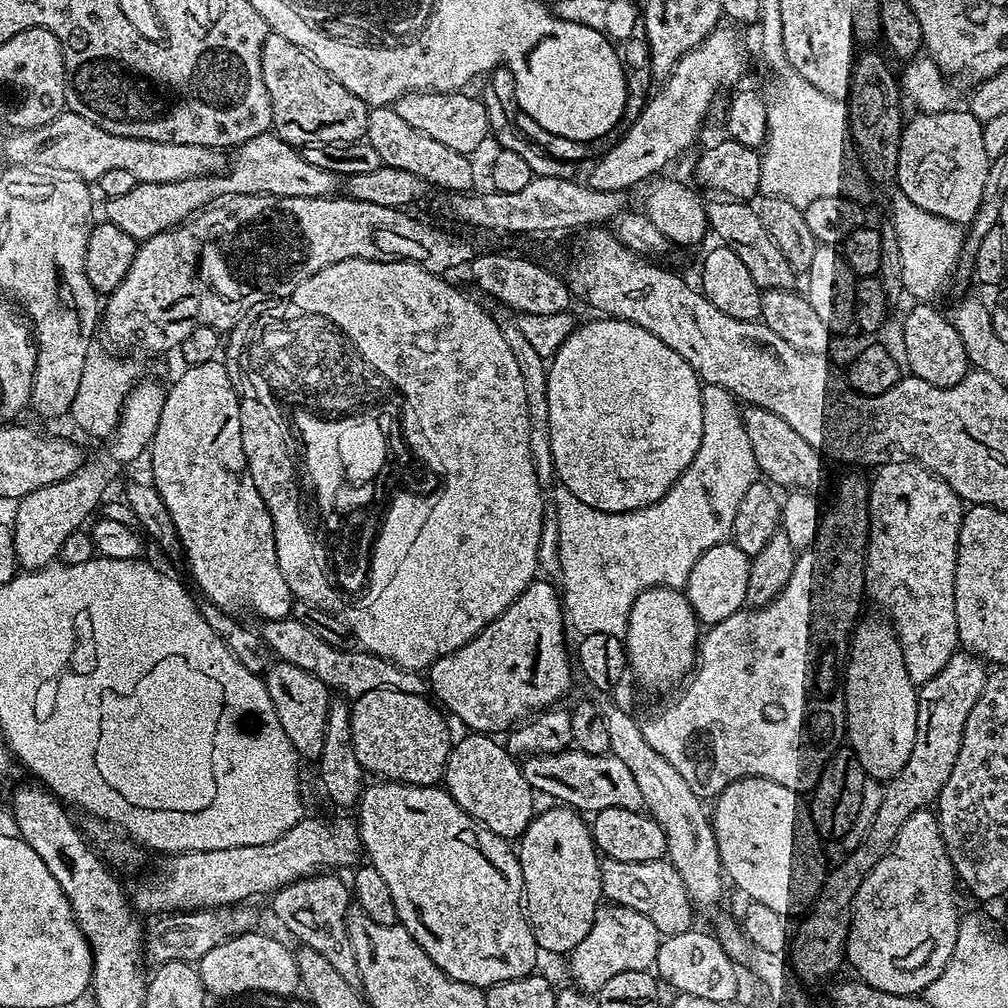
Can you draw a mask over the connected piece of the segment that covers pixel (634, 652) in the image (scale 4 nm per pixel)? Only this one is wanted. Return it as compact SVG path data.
M661 586L640 592L632 604L628 614L628 629L622 637L633 678L648 692L664 692L672 687L675 689L697 663L698 637L701 632L701 625L683 591Z

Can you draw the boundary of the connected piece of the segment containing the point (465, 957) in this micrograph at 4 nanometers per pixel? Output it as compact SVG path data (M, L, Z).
M395 782L372 783L369 783L364 791L360 793L358 805L360 843L366 853L366 860L368 856L367 863L376 868L378 874L382 874L386 886L390 886L390 895L394 897L397 921L404 925L404 929L414 938L414 942L418 942L418 946L422 946L422 950L426 950L428 957L450 978L454 978L458 982L472 984L475 988L481 990L487 990L491 984L510 982L523 976L533 975L535 968L532 967L536 964L538 949L536 939L532 933L532 925L528 923L526 915L524 879L520 869L520 857L514 851L513 845L505 840L503 836L494 834L490 829L483 828L474 818L470 818L470 814L461 810L458 802L454 802L454 798L443 786L418 786L417 784L398 784Z

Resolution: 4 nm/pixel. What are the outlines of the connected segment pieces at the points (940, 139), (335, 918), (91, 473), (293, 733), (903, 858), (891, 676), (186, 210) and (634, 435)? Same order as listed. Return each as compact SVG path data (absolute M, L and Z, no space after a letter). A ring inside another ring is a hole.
M952 111L920 112L903 125L894 184L914 206L967 226L978 214L990 161L982 142L983 123L967 111Z
M317 874L287 884L271 897L272 912L276 920L288 932L293 932L305 948L318 950L346 982L355 988L361 987L358 958L354 958L354 946L350 946L348 913L350 911L350 888L336 874Z
M82 466L70 478L42 486L19 500L17 520L12 524L16 561L24 570L46 568L57 559L64 543L84 524L92 511L101 507L108 480L96 468ZM104 496L104 497L103 497ZM101 499L101 500L100 500Z
M283 662L273 663L267 669L266 683L274 710L278 710L278 722L282 722L282 730L286 730L286 738L290 738L297 757L301 761L319 761L322 746L326 746L326 714L330 699L328 687L318 682L314 674L306 674L306 670Z
M925 810L910 814L906 826L898 830L894 846L866 874L862 886L852 903L852 925L848 931L846 960L857 977L890 994L914 996L923 993L946 970L950 954L954 954L956 939L960 937L961 917L956 917L956 900L952 895L958 889L958 879L953 872L950 858L940 829L940 817L935 811Z
M887 619L862 620L850 637L850 659L842 672L846 736L852 739L851 751L856 753L865 773L871 779L887 782L906 766L910 750L914 750L918 688L904 665L896 629Z
M271 131L244 140L231 156L223 174L211 174L195 180L179 180L173 184L137 183L136 188L130 190L130 194L121 194L119 198L107 198L103 201L103 219L109 224L118 226L118 230L126 230L130 238L143 242L154 234L179 228L197 212L221 198L230 196L329 197L338 183L335 175L323 172L318 166L310 166L304 155L293 145Z
M596 318L589 324L581 323L561 344L555 356L547 365L548 396L549 396L549 424L550 450L553 454L553 470L555 479L574 498L586 502L586 506L594 506L603 512L633 512L639 508L650 506L658 502L674 486L674 482L688 469L690 462L694 462L694 454L698 454L698 446L702 442L702 381L696 371L682 358L682 354L674 354L666 342L654 338L642 326L631 324L625 320L615 318Z

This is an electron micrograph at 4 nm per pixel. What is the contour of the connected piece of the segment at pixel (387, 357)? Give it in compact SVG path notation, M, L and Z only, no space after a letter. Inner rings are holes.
M343 260L318 270L318 274L306 278L306 282L302 282L302 286L298 286L290 297L295 305L300 308L310 308L312 311L325 313L324 328L320 328L322 326L320 322L314 322L314 328L312 328L312 324L308 328L308 322L304 324L304 320L298 320L300 322L300 330L304 328L306 334L310 330L310 336L316 338L314 340L316 342L316 350L314 350L312 368L310 368L310 382L304 382L304 386L298 386L296 392L290 392L290 390L286 392L286 390L282 390L282 386L278 390L278 386L276 386L276 392L268 392L262 403L257 402L254 398L240 398L244 462L250 470L250 478L254 478L254 486L258 486L258 494L262 494L262 502L266 502L266 506L272 515L278 566L282 570L282 578L286 578L286 586L292 591L293 597L299 603L309 604L315 608L322 609L324 612L331 611L338 619L344 621L350 627L355 643L363 651L378 654L378 658L386 658L390 663L397 664L400 668L413 670L426 670L438 658L442 658L446 654L466 646L466 642L470 642L486 625L494 622L494 618L498 618L498 614L505 612L516 601L518 594L522 594L522 590L526 590L526 586L530 586L533 580L537 579L539 542L542 538L543 524L546 519L546 512L544 512L544 504L546 508L546 492L541 487L538 474L535 473L532 466L530 418L527 417L526 389L523 386L522 373L518 370L518 365L514 360L513 351L510 350L509 343L503 338L503 332L499 328L498 322L495 321L493 313L488 308L486 310L482 305L475 304L466 293L459 292L454 285L447 284L444 280L447 279L443 275L428 272L424 269L423 264L414 264L410 260ZM414 432L420 432L420 447L414 438ZM312 546L314 546L314 552L316 552L318 566L322 566L322 568L316 568L316 564L312 564ZM356 588L364 588L364 593L361 596L356 596Z

